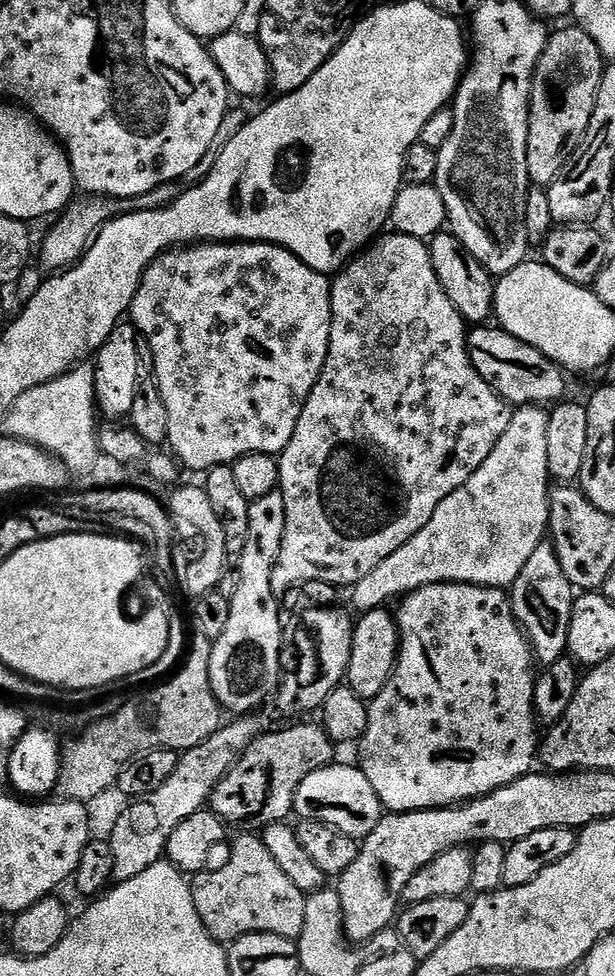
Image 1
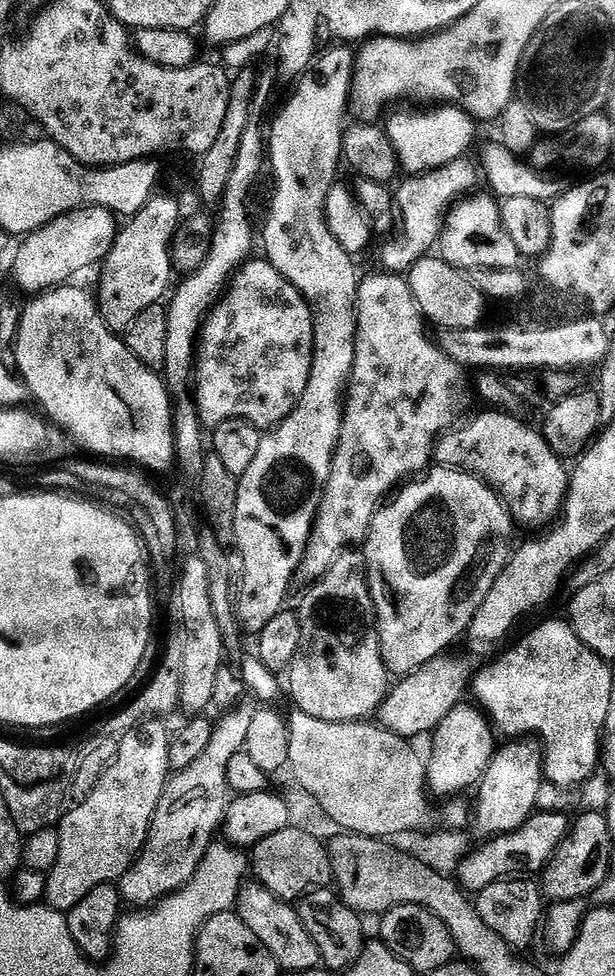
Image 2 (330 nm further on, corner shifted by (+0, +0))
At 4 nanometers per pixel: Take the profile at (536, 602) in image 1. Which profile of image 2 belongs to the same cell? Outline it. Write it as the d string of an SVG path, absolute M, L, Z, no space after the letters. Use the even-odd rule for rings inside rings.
M472 702L454 706L454 710L450 710L436 731L431 733L431 740L432 749L428 756L426 752L428 791L433 797L444 796L440 798L456 798L467 788L475 789L482 774L486 774L486 766L490 766L490 758L494 758L498 747L498 736L491 719Z

